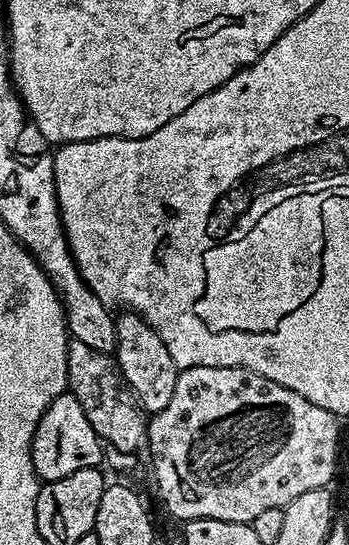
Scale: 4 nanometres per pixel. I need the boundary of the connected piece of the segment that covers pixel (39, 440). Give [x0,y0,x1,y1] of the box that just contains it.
[32,393,105,483]

